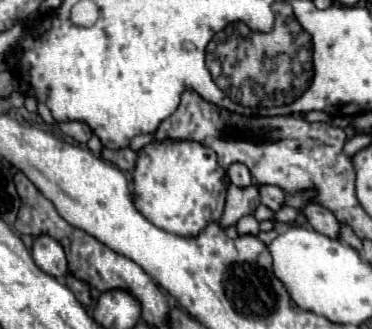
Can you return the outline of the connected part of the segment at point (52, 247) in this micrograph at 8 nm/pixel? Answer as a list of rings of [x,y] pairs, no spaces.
[[[38,236],[34,240],[32,258],[40,270],[44,270],[50,276],[56,276],[58,280],[62,280],[68,272],[64,248],[50,236]]]

